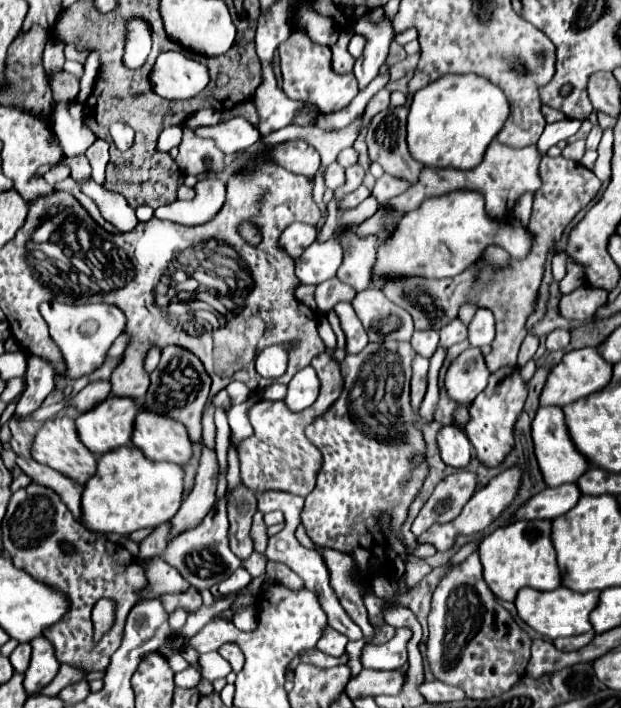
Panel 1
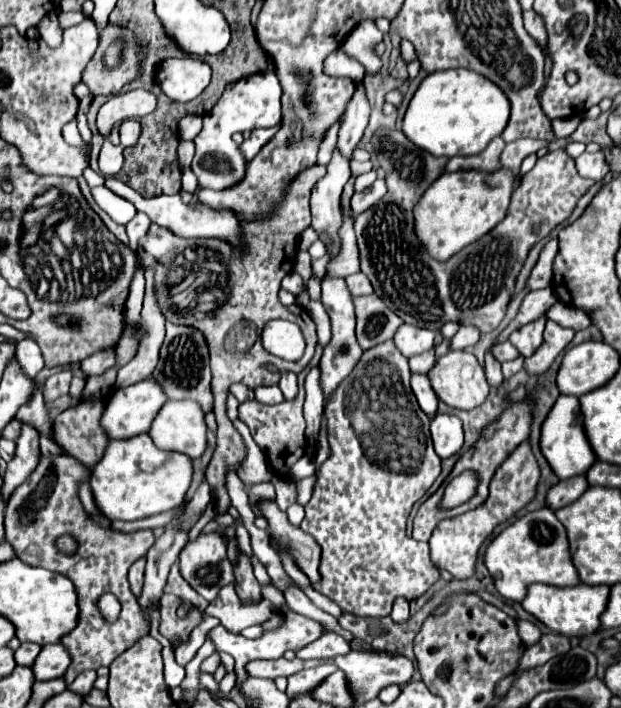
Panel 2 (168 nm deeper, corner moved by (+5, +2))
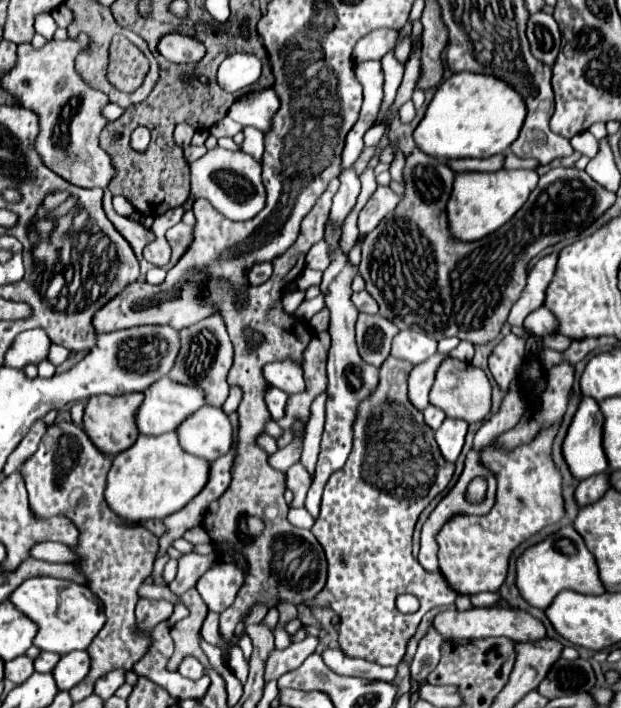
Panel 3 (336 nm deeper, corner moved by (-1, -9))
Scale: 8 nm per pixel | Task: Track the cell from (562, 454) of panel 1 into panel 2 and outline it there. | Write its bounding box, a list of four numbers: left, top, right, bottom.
[540,395,596,479]

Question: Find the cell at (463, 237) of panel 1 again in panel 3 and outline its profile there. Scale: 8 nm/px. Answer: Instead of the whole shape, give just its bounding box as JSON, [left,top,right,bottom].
[446,170,538,242]

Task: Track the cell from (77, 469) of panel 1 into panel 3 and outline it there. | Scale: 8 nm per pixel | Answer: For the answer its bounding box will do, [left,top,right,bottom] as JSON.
[82,392,144,456]

